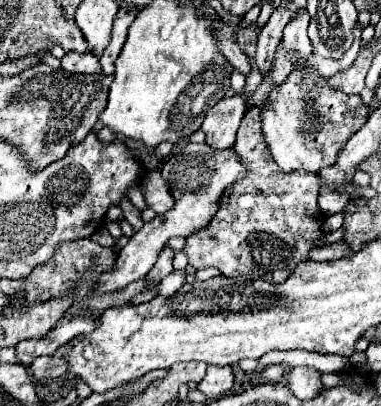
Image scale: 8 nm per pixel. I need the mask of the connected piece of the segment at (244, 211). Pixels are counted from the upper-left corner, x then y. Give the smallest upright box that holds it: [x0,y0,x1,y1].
[184,106,324,282]

